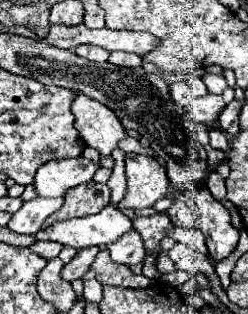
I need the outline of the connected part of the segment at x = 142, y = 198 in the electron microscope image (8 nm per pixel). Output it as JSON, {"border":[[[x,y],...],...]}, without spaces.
{"border":[[[127,154],[125,156],[125,176],[127,176],[127,192],[119,202],[119,208],[147,208],[157,200],[167,196],[169,178],[165,168],[149,156]]]}

